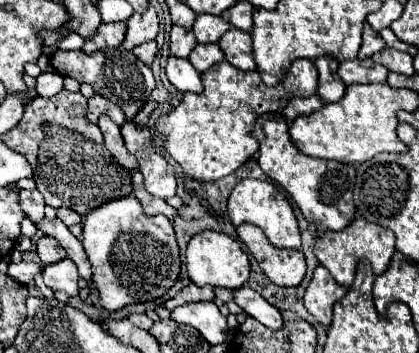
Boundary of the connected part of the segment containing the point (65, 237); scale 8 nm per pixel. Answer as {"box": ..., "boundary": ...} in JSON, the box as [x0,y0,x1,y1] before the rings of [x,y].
{"box":[38,217,92,281],"boundary":[[[44,217],[44,221],[38,223],[38,231],[42,231],[48,237],[54,237],[66,249],[68,257],[76,263],[80,277],[84,277],[86,281],[90,281],[92,273],[90,273],[90,265],[88,265],[86,253],[84,253],[84,249],[80,245],[80,239],[76,239],[60,219],[46,219]]]}

